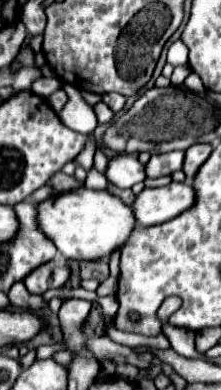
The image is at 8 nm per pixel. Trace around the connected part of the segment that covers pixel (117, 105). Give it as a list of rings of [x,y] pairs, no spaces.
[[[108,93],[108,95],[102,95],[102,101],[114,111],[114,113],[122,113],[126,109],[126,97],[118,95],[118,93]]]

